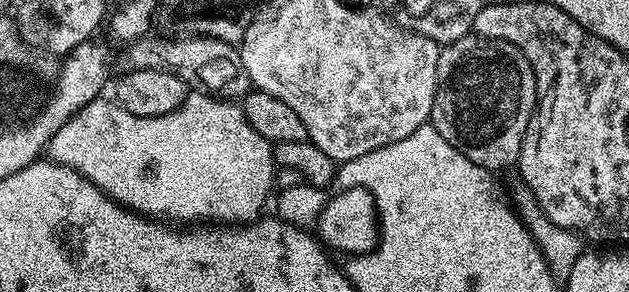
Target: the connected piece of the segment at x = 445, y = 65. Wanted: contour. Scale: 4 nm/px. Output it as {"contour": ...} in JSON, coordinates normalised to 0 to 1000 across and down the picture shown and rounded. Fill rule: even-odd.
{"contour":[[[752,116],[731,130],[725,144],[707,154],[698,175],[693,226],[693,336],[687,349],[682,421],[731,527],[750,541],[765,575],[777,575],[781,589],[797,592],[797,575],[809,562],[822,565],[830,527],[830,490],[849,397],[855,353],[855,284],[849,264],[839,199],[817,151],[806,137],[784,137],[774,123]]]}

